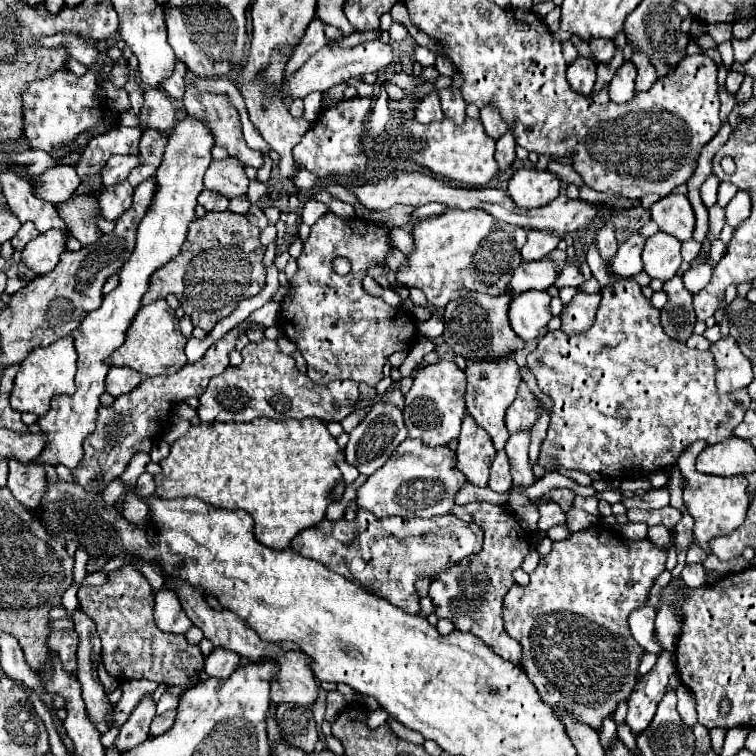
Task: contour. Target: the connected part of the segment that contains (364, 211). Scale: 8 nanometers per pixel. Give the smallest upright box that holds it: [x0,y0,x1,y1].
[354,203,415,227]

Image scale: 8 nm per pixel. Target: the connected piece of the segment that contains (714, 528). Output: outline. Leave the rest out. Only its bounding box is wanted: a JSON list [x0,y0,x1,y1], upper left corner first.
[678,440,748,551]

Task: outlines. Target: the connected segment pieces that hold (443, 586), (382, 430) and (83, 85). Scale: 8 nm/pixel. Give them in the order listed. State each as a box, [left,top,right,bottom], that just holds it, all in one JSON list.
[[428,503,530,665],[346,403,408,475],[24,71,106,155]]

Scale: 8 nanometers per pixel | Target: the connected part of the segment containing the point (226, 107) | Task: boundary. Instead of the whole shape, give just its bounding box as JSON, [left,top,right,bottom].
[184,81,264,169]

